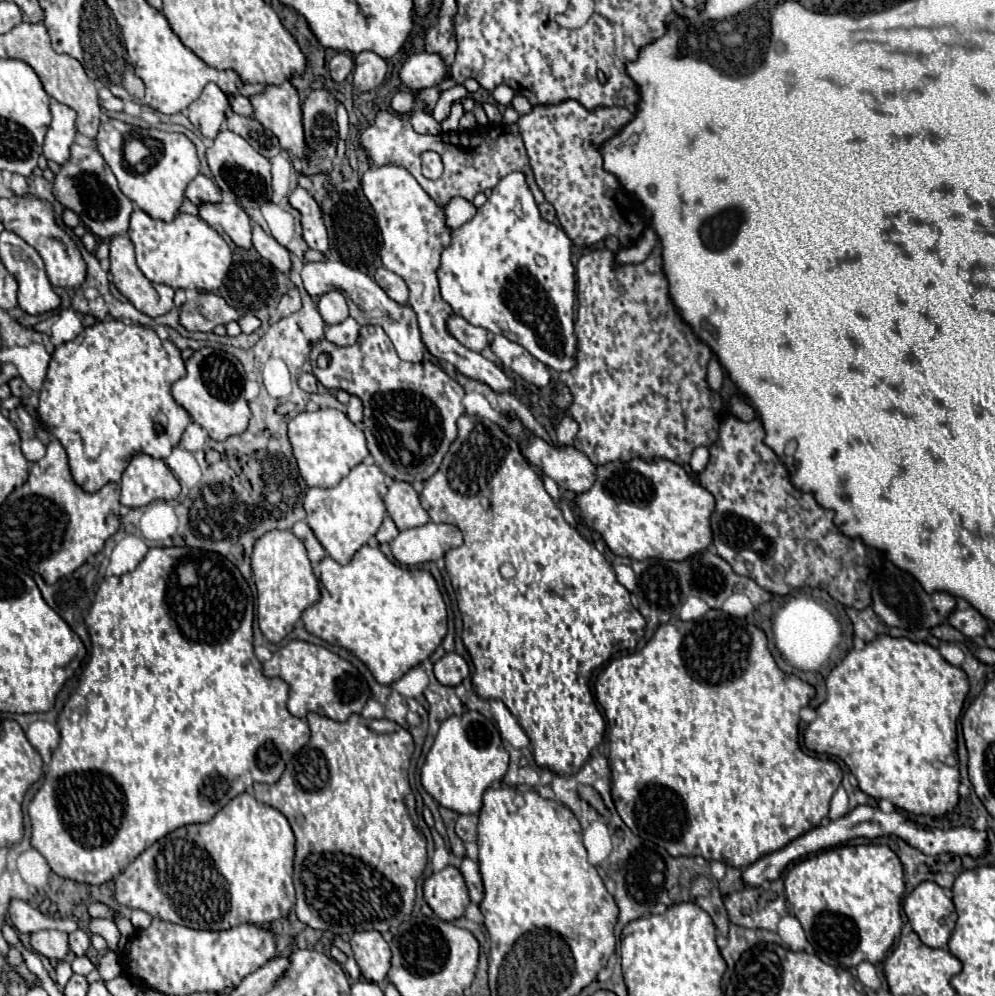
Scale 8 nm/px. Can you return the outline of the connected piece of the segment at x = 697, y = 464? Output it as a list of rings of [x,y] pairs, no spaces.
[[[699,446],[695,448],[693,452],[693,458],[691,458],[691,468],[695,472],[701,472],[705,466],[707,466],[707,460],[709,460],[709,450],[705,446]]]

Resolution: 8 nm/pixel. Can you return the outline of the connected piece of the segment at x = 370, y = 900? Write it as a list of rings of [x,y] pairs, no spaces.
[[[309,712],[307,722],[309,722],[309,728],[311,728],[311,740],[287,764],[279,782],[275,782],[275,784],[255,784],[255,798],[273,806],[273,808],[277,808],[281,814],[285,814],[293,832],[295,832],[295,838],[297,838],[297,844],[295,844],[295,874],[293,874],[295,890],[297,890],[295,914],[303,924],[307,924],[315,930],[333,932],[337,936],[351,936],[353,932],[363,932],[363,930],[387,932],[387,930],[399,926],[403,922],[403,918],[411,914],[413,904],[415,904],[415,882],[427,866],[425,838],[417,830],[415,796],[411,792],[407,773],[409,762],[411,762],[411,754],[413,754],[413,738],[403,726],[399,726],[391,720],[385,720],[385,718],[383,720],[369,720],[369,718],[363,718],[361,714],[353,714],[345,722],[337,722],[337,720],[319,716],[315,712]]]

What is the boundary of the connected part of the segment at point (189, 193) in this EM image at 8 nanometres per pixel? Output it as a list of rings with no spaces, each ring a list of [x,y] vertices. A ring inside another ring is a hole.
[[[197,174],[191,184],[187,184],[187,190],[185,190],[185,196],[193,202],[193,204],[199,204],[199,202],[221,202],[221,192],[219,188],[203,174]]]

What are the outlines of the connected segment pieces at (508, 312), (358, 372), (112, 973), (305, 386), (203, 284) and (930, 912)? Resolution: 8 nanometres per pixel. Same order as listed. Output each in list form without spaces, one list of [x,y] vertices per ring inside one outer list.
[[[521,172],[507,174],[493,188],[487,202],[477,208],[473,220],[451,232],[451,244],[441,254],[437,278],[441,298],[451,306],[453,314],[463,316],[469,324],[481,326],[491,334],[513,336],[513,340],[531,352],[531,356],[557,372],[565,372],[575,366],[575,270],[571,264],[571,240],[561,228],[539,216],[533,194]]]
[[[363,326],[359,340],[347,348],[339,348],[325,338],[317,340],[311,344],[311,366],[325,388],[341,388],[361,398],[365,408],[361,428],[369,454],[389,478],[415,482],[427,480],[439,470],[445,452],[457,436],[457,418],[465,412],[461,402],[465,390],[441,368],[431,362],[403,362],[379,326]]]
[[[115,952],[105,954],[105,962],[101,962],[101,970],[99,972],[101,972],[101,976],[105,980],[115,978],[121,972],[121,960],[119,960],[119,956]]]
[[[301,372],[297,384],[299,384],[301,390],[305,390],[305,392],[317,392],[317,378],[315,378],[313,374],[309,374],[309,372]]]
[[[137,208],[131,214],[129,238],[135,246],[141,272],[151,282],[167,284],[173,290],[191,288],[201,292],[215,292],[223,285],[233,260],[229,244],[207,222],[191,214],[177,214],[175,220],[163,222]]]
[[[923,882],[905,900],[903,910],[921,938],[931,948],[945,948],[955,928],[957,912],[951,898],[945,896],[939,884]]]

